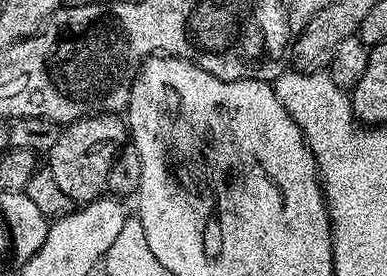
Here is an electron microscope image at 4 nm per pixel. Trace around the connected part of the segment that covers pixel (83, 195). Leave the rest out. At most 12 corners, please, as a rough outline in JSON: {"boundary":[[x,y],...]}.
{"boundary":[[117,114],[62,127],[48,170],[71,204],[103,198],[128,143]]}

